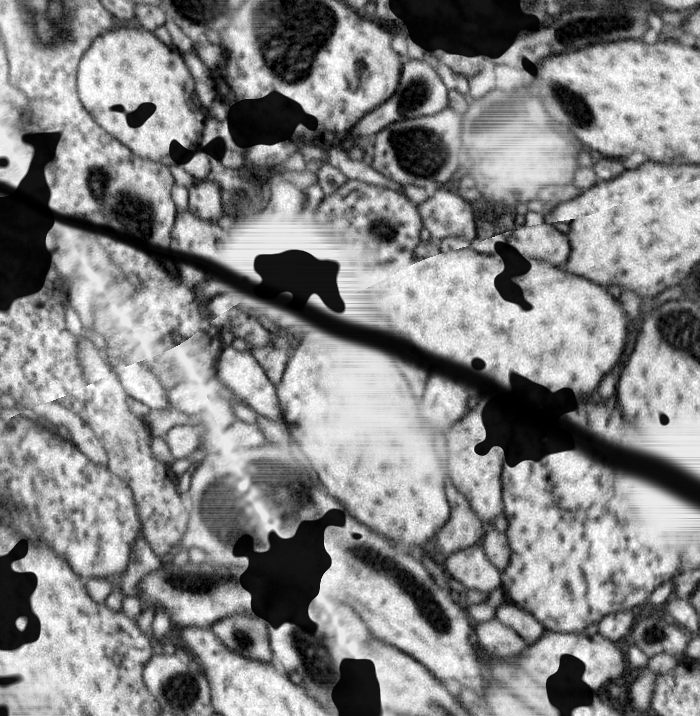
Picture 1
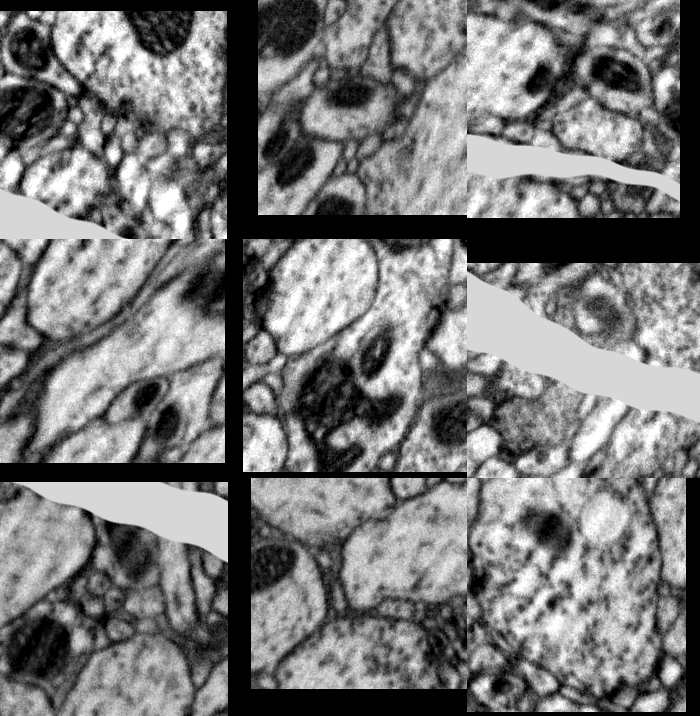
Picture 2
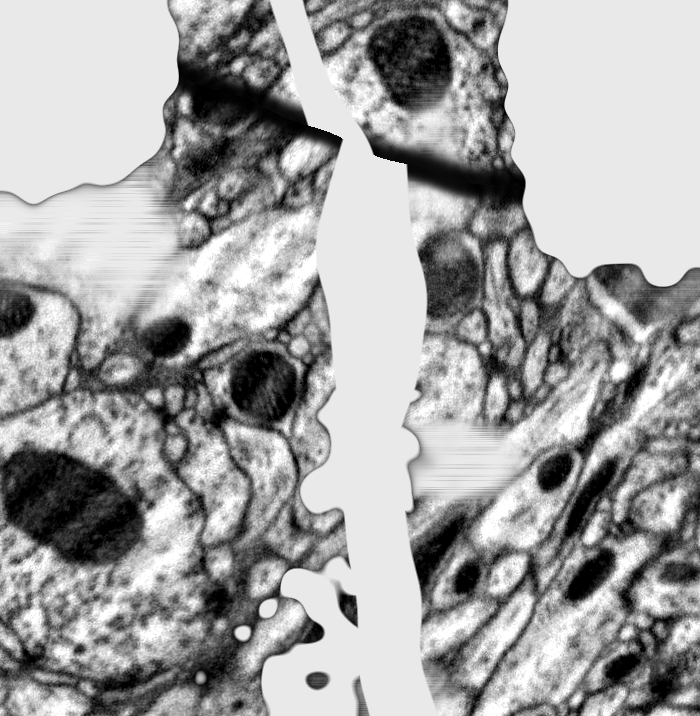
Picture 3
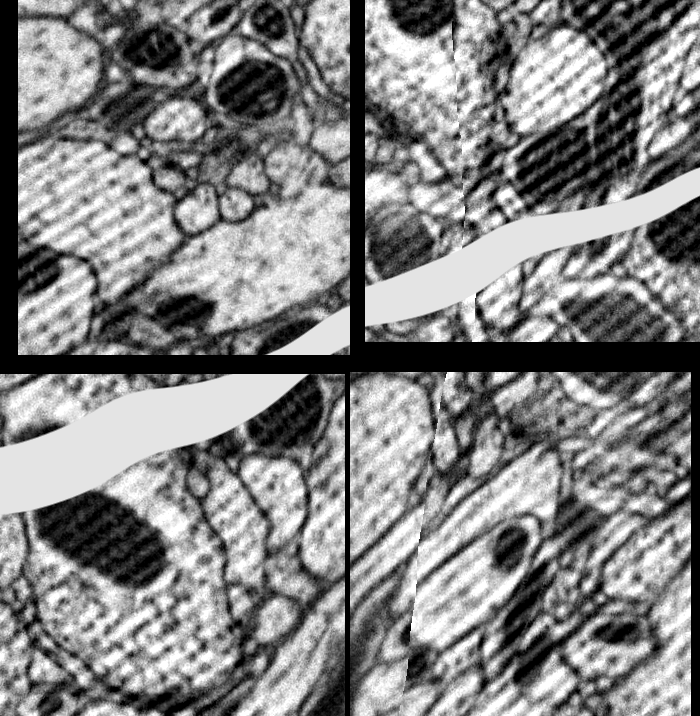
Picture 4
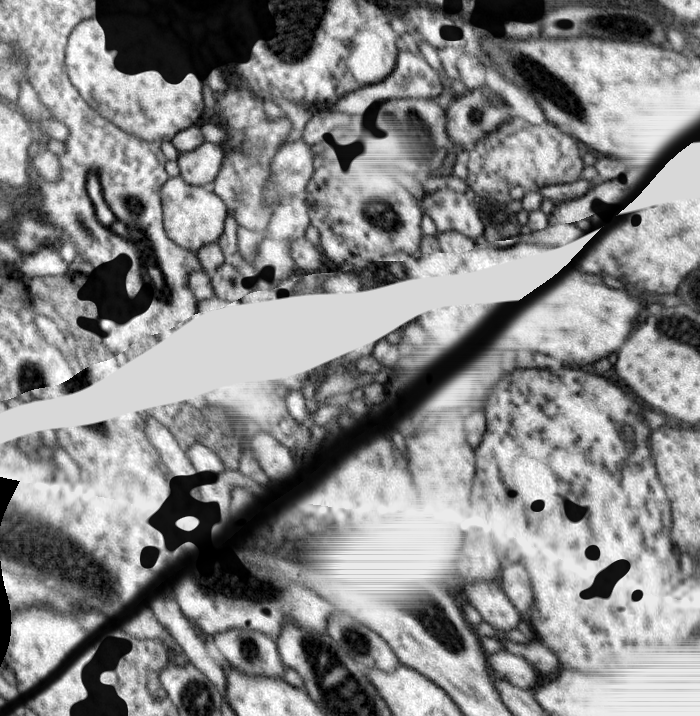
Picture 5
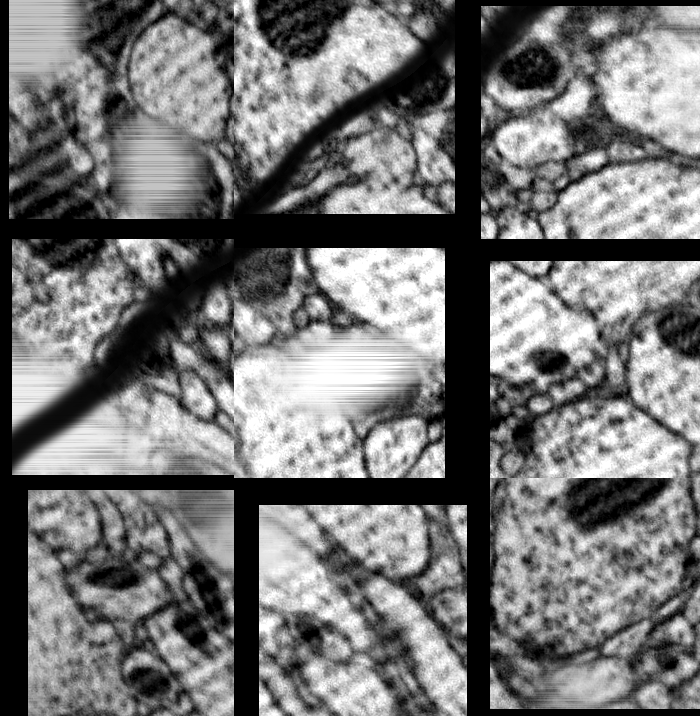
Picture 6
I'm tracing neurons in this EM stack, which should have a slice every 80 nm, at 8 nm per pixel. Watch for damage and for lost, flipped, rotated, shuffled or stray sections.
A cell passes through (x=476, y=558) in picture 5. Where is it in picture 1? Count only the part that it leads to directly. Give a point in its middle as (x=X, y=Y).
(x=463, y=530)

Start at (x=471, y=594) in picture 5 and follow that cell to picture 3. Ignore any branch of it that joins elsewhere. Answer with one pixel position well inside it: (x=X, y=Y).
(x=266, y=575)

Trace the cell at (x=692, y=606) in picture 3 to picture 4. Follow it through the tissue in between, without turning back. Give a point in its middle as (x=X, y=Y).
(x=609, y=646)

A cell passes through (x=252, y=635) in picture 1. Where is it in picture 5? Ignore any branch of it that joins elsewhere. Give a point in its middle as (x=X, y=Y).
(x=253, y=652)

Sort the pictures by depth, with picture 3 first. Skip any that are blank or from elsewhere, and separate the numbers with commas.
3, 4, 6, 2, 1, 5

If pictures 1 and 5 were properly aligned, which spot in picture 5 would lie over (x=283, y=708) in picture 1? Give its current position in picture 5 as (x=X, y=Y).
(x=289, y=712)

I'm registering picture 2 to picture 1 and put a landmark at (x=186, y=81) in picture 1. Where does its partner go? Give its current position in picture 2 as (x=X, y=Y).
(x=270, y=274)

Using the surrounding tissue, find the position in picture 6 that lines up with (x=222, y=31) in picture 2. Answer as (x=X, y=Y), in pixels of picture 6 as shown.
(x=236, y=20)

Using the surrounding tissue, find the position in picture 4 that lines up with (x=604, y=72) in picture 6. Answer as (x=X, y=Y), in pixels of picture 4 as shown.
(x=102, y=54)

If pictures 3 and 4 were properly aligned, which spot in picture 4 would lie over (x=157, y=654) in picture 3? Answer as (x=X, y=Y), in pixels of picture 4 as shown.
(x=201, y=685)

